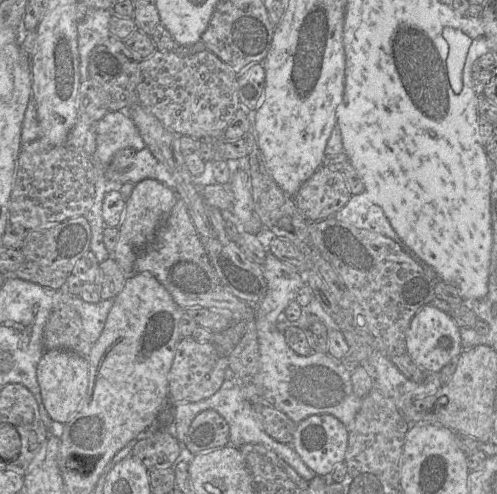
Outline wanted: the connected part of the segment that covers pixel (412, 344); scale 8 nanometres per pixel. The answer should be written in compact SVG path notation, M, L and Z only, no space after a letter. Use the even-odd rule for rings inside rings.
M431 304L424 305L415 314L404 340L407 354L427 373L439 373L462 352L460 328L449 314Z

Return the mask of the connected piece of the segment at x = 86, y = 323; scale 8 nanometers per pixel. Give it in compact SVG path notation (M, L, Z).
M80 296L72 297L72 307L81 318L82 327L91 344L100 337L114 299L100 300L98 303L87 303Z

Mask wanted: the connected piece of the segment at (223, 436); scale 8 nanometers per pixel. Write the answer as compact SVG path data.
M204 410L191 422L182 444L191 455L203 453L229 444L230 428L225 419L214 410Z

